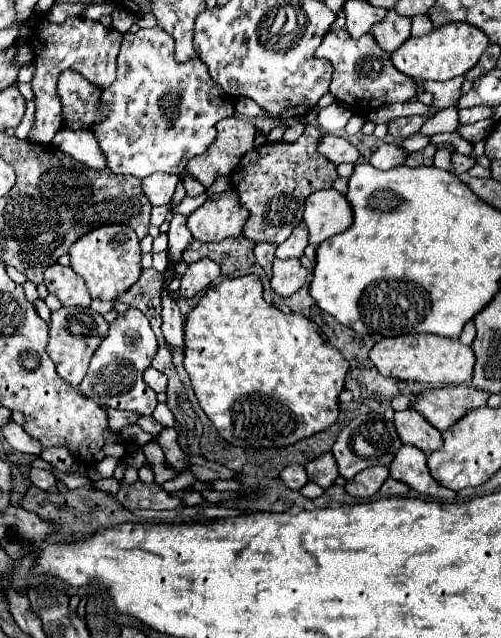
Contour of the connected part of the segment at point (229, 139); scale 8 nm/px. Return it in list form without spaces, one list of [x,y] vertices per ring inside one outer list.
[[[226,118],[218,122],[218,134],[212,146],[196,158],[188,160],[186,172],[194,176],[202,186],[212,186],[216,178],[230,176],[236,170],[240,158],[254,148],[256,128],[246,118]]]

